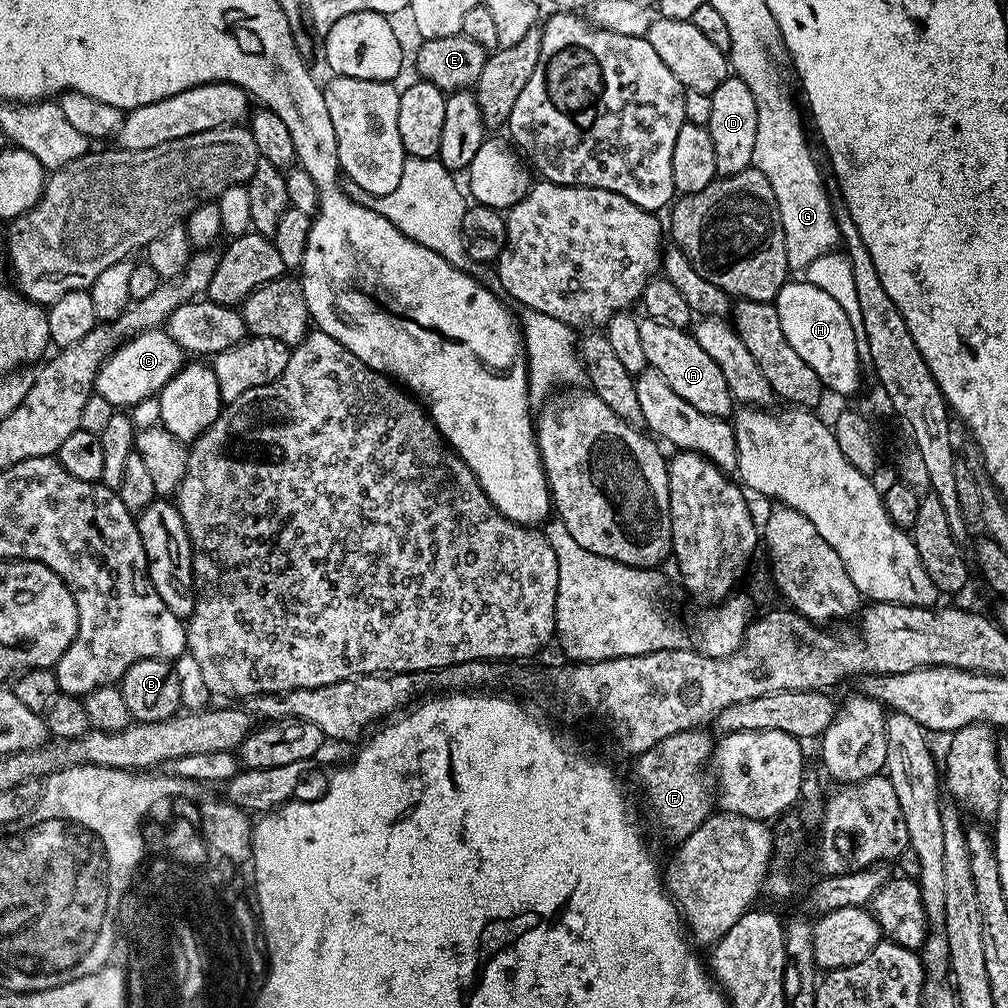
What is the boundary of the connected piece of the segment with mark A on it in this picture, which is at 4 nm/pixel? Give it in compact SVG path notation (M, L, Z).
M644 318L640 320L638 338L642 338L642 351L648 359L647 367L662 374L662 378L670 382L670 387L674 389L674 394L678 394L678 398L686 398L686 402L690 402L694 410L702 410L702 414L710 416L724 418L729 415L728 411L733 411L730 386L726 386L722 370L718 370L714 358L710 358L710 354L706 354L706 350L698 346L691 331Z

